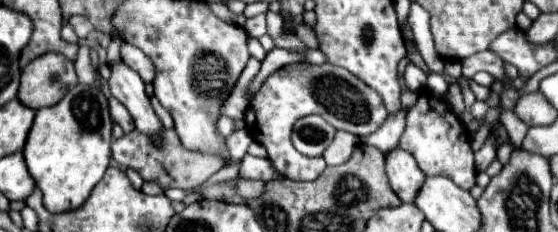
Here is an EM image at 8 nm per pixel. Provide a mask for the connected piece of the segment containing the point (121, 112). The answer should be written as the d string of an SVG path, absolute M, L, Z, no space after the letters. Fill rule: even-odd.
M110 98L108 104L110 104L110 116L112 116L112 122L116 122L124 132L132 132L132 130L134 130L134 122L132 122L132 116L128 114L126 106L120 104L116 98Z

